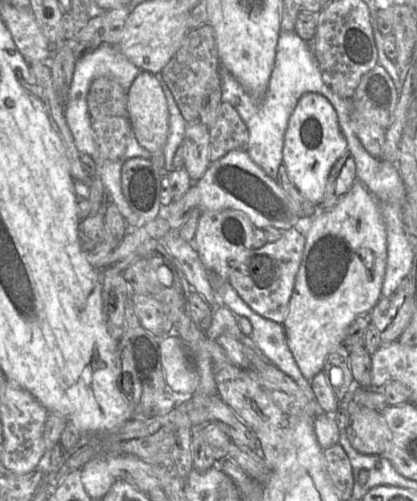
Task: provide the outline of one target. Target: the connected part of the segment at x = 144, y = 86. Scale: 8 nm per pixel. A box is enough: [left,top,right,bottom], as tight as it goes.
[128,70,169,153]

